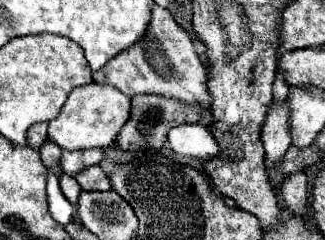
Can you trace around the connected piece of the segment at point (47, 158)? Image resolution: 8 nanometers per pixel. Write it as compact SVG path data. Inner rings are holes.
M47 138L47 140L43 142L43 146L41 146L39 154L41 154L43 164L45 164L47 168L53 168L53 172L57 172L57 176L59 176L59 174L61 174L61 168L59 168L61 148L59 148L57 144L53 144L53 140L49 140L49 138Z

